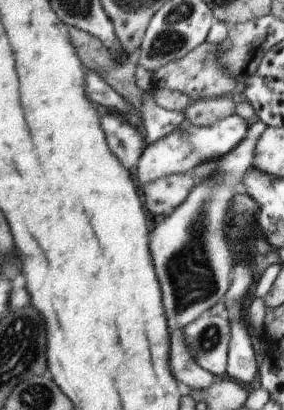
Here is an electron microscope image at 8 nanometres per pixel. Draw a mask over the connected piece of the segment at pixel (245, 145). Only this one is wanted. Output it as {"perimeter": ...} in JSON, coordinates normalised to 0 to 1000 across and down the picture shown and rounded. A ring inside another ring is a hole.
{"perimeter":[[[908,290],[873,302],[852,344],[746,398],[761,417],[739,432],[694,441],[641,498],[535,559],[535,641],[549,641],[549,671],[563,671],[577,759],[592,759],[592,807],[606,807],[606,876],[592,876],[592,895],[606,895],[620,929],[648,934],[669,956],[732,949],[754,920],[718,905],[658,856],[644,837],[641,798],[743,756],[761,734],[799,715],[817,632],[782,568],[789,520],[866,407],[880,410],[880,393],[898,378],[898,349],[933,310]]]}

